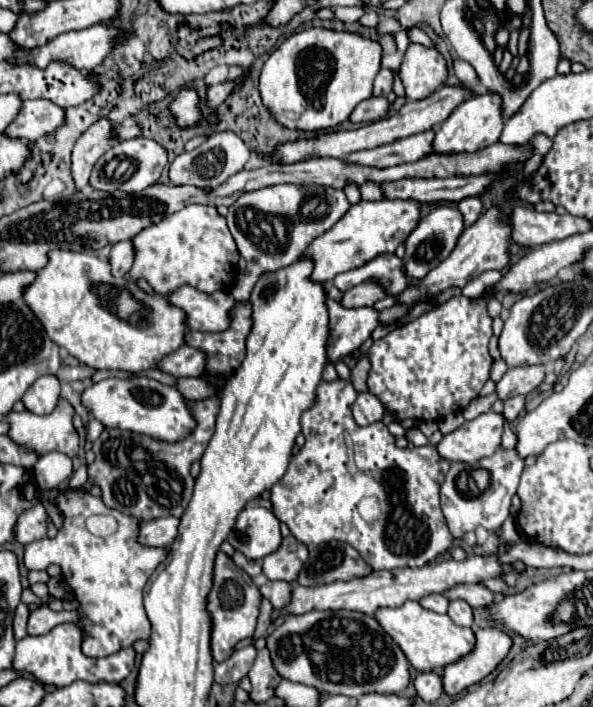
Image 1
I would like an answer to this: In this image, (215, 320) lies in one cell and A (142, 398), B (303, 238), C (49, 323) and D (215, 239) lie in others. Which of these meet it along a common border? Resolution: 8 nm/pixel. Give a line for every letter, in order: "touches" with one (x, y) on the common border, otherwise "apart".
A: apart
B: touches (233, 296)
C: touches (182, 308)
D: touches (198, 289)

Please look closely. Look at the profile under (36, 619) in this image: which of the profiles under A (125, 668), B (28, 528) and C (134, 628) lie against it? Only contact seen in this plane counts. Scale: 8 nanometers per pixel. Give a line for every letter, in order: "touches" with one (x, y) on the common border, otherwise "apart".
A: touches (51, 628)
B: apart
C: touches (79, 616)

